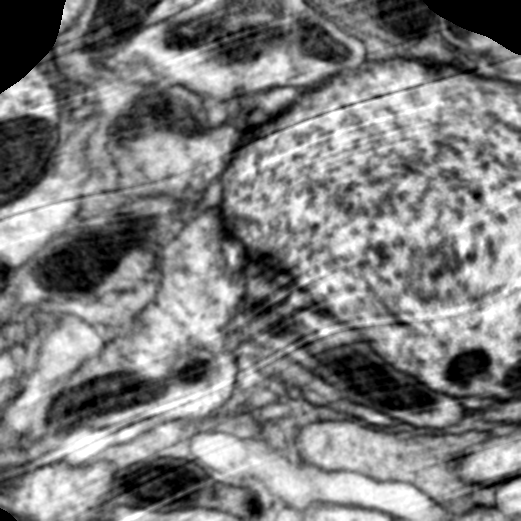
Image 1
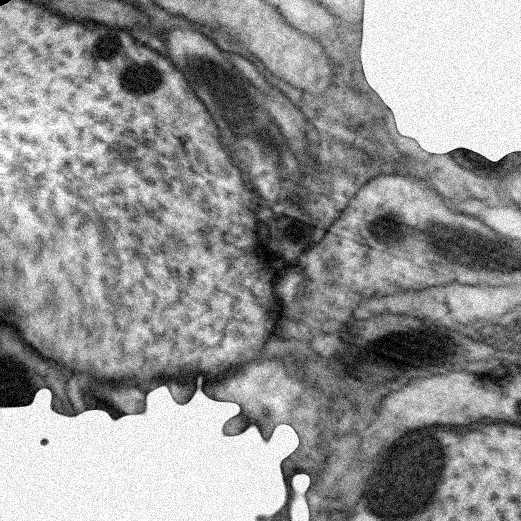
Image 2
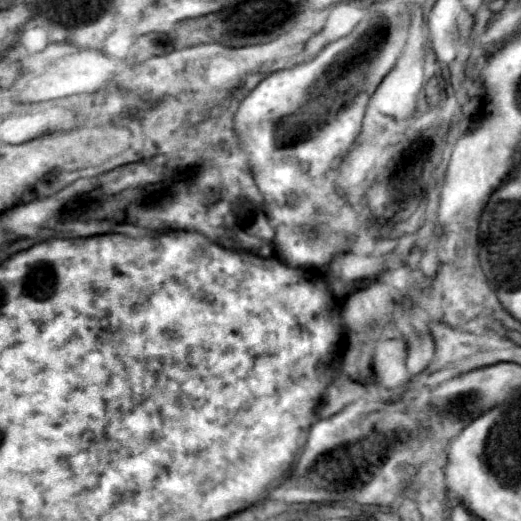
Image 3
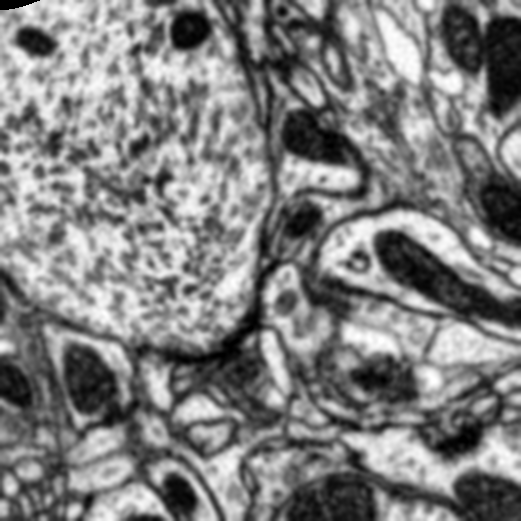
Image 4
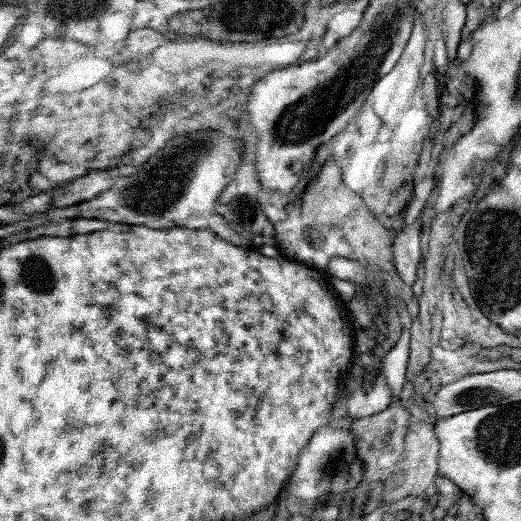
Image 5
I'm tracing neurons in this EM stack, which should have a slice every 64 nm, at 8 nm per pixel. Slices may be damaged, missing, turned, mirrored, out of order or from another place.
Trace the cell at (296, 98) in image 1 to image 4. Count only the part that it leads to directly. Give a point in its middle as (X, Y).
(154, 370)

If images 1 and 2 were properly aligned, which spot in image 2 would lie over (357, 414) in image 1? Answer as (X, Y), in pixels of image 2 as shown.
(262, 78)

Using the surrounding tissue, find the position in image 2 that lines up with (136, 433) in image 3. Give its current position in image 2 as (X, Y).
(53, 203)

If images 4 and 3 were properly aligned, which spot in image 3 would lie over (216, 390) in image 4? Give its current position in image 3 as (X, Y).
(377, 337)

